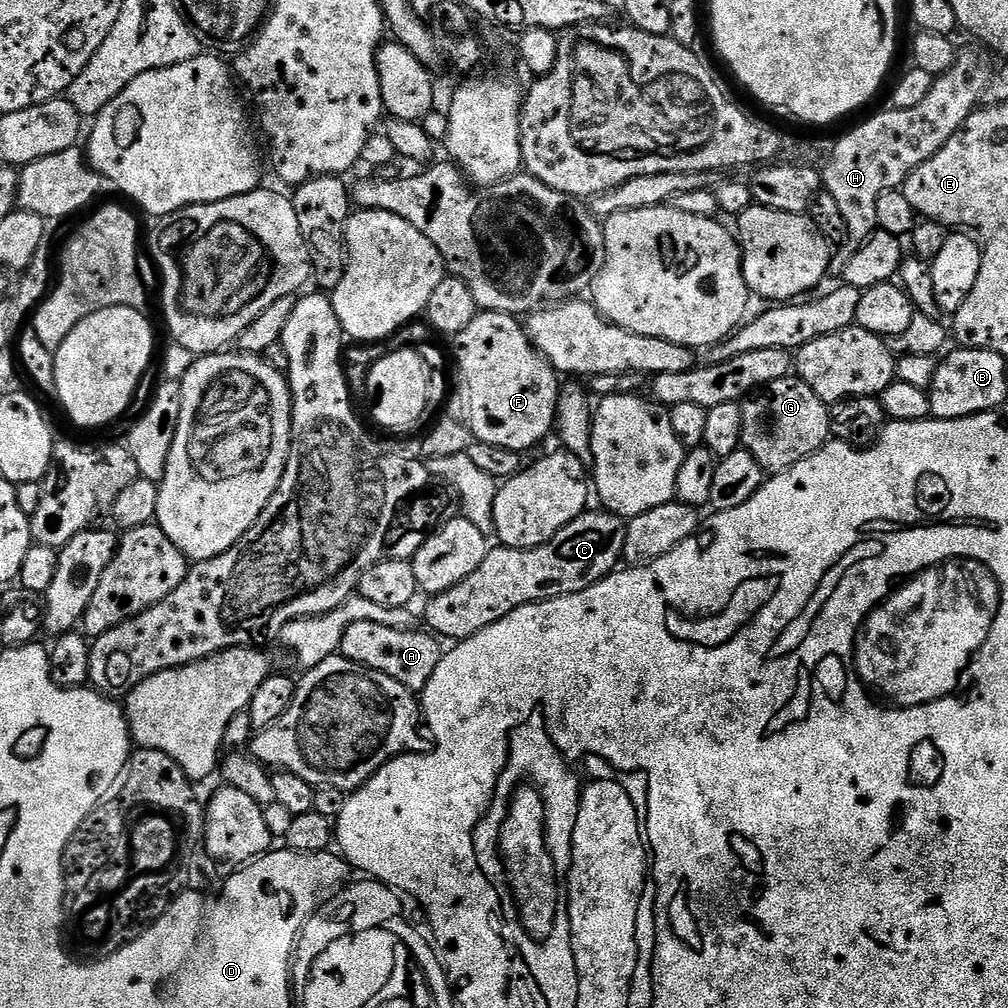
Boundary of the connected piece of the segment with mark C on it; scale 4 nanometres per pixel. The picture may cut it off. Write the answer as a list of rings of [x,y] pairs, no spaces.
[[[585,510],[574,522],[558,530],[550,542],[537,548],[489,547],[482,566],[470,578],[462,578],[458,586],[450,586],[450,590],[427,601],[424,616],[422,612],[422,620],[429,624],[425,625],[445,641],[469,640],[522,606],[581,592],[612,575],[624,554],[628,525],[623,516],[607,510],[592,511]]]

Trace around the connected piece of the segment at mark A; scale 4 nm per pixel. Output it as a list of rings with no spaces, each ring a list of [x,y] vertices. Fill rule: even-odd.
[[[354,622],[350,630],[342,634],[339,655],[353,660],[355,664],[366,666],[370,670],[390,674],[390,678],[402,682],[402,686],[420,694],[430,682],[434,670],[438,670],[442,647],[440,648],[441,641],[431,631],[416,631],[415,627],[395,628],[382,626],[378,622]]]

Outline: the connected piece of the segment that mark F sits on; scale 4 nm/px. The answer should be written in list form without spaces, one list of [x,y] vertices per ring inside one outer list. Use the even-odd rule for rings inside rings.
[[[477,311],[470,326],[456,333],[454,343],[456,364],[460,367],[461,378],[464,379],[468,425],[479,443],[502,446],[506,450],[524,454],[527,453],[527,448],[546,439],[548,432],[550,436],[556,422],[556,403],[560,397],[562,380],[556,369],[532,345],[525,325],[517,317],[511,316],[509,312]]]

